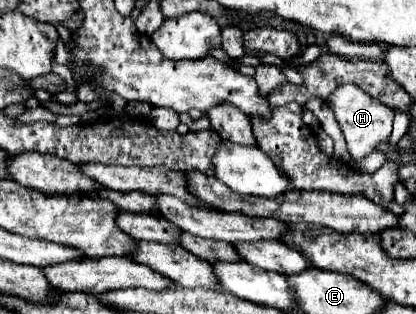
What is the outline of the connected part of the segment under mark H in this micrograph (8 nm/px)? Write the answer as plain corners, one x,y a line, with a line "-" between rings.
340,85
332,97
328,97
328,105
330,109
334,111
334,117
344,133
344,139
346,139
346,147
350,151
352,157
360,159
360,157
366,157
368,153
374,151
374,147
378,143
382,143
384,139
390,137
392,133
392,117
394,117
394,111
390,107
386,107
384,103
376,101
374,97
370,97
368,93
364,93
362,89
358,89
358,85

